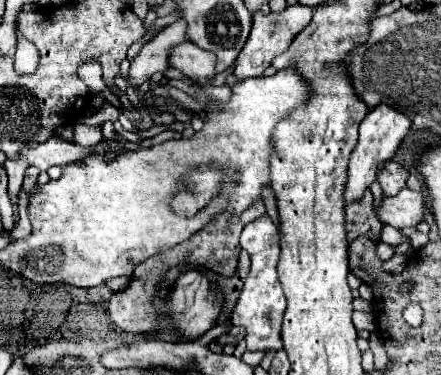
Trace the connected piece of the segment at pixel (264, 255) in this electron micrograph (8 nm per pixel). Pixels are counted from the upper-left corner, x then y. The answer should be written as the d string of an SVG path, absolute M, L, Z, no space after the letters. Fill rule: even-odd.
M260 217L252 223L248 223L240 235L240 245L250 253L250 273L244 281L244 289L240 293L240 299L232 311L232 325L242 325L246 329L246 349L248 351L260 351L260 349L274 349L278 351L282 347L280 339L280 325L282 315L286 309L286 297L282 293L276 265L280 259L280 233L278 227L272 223L270 217Z

